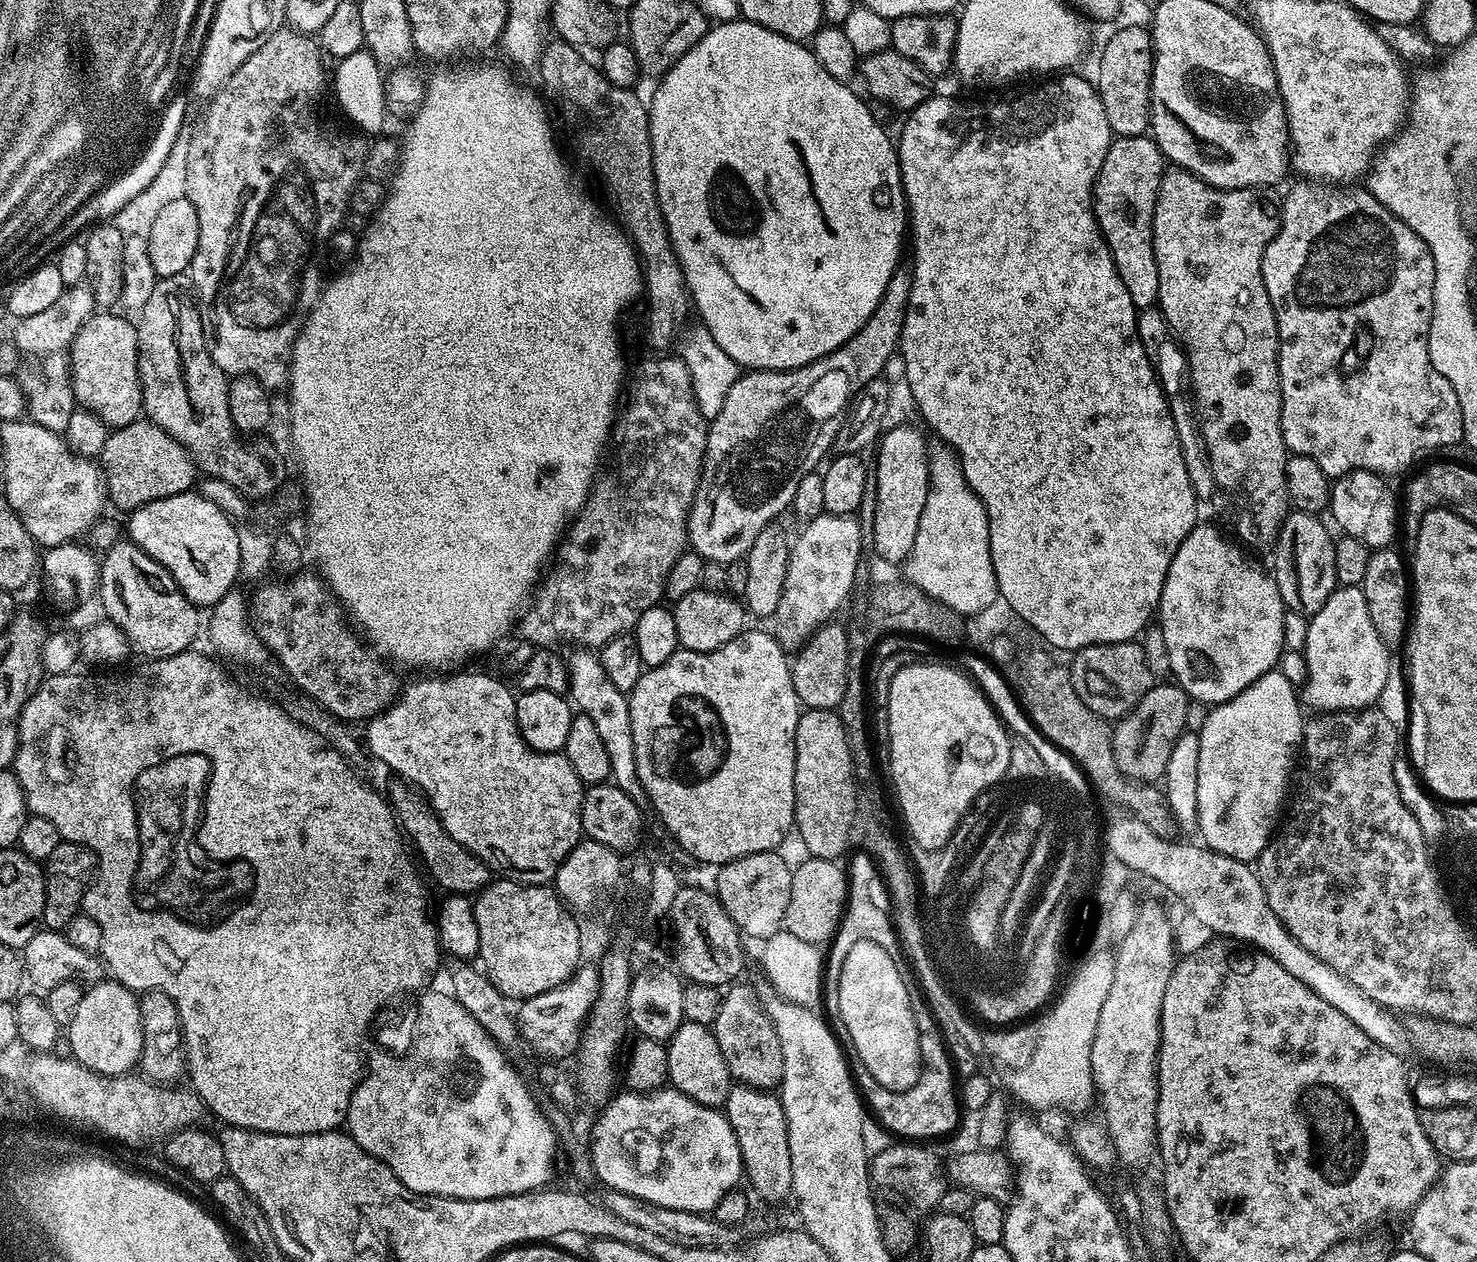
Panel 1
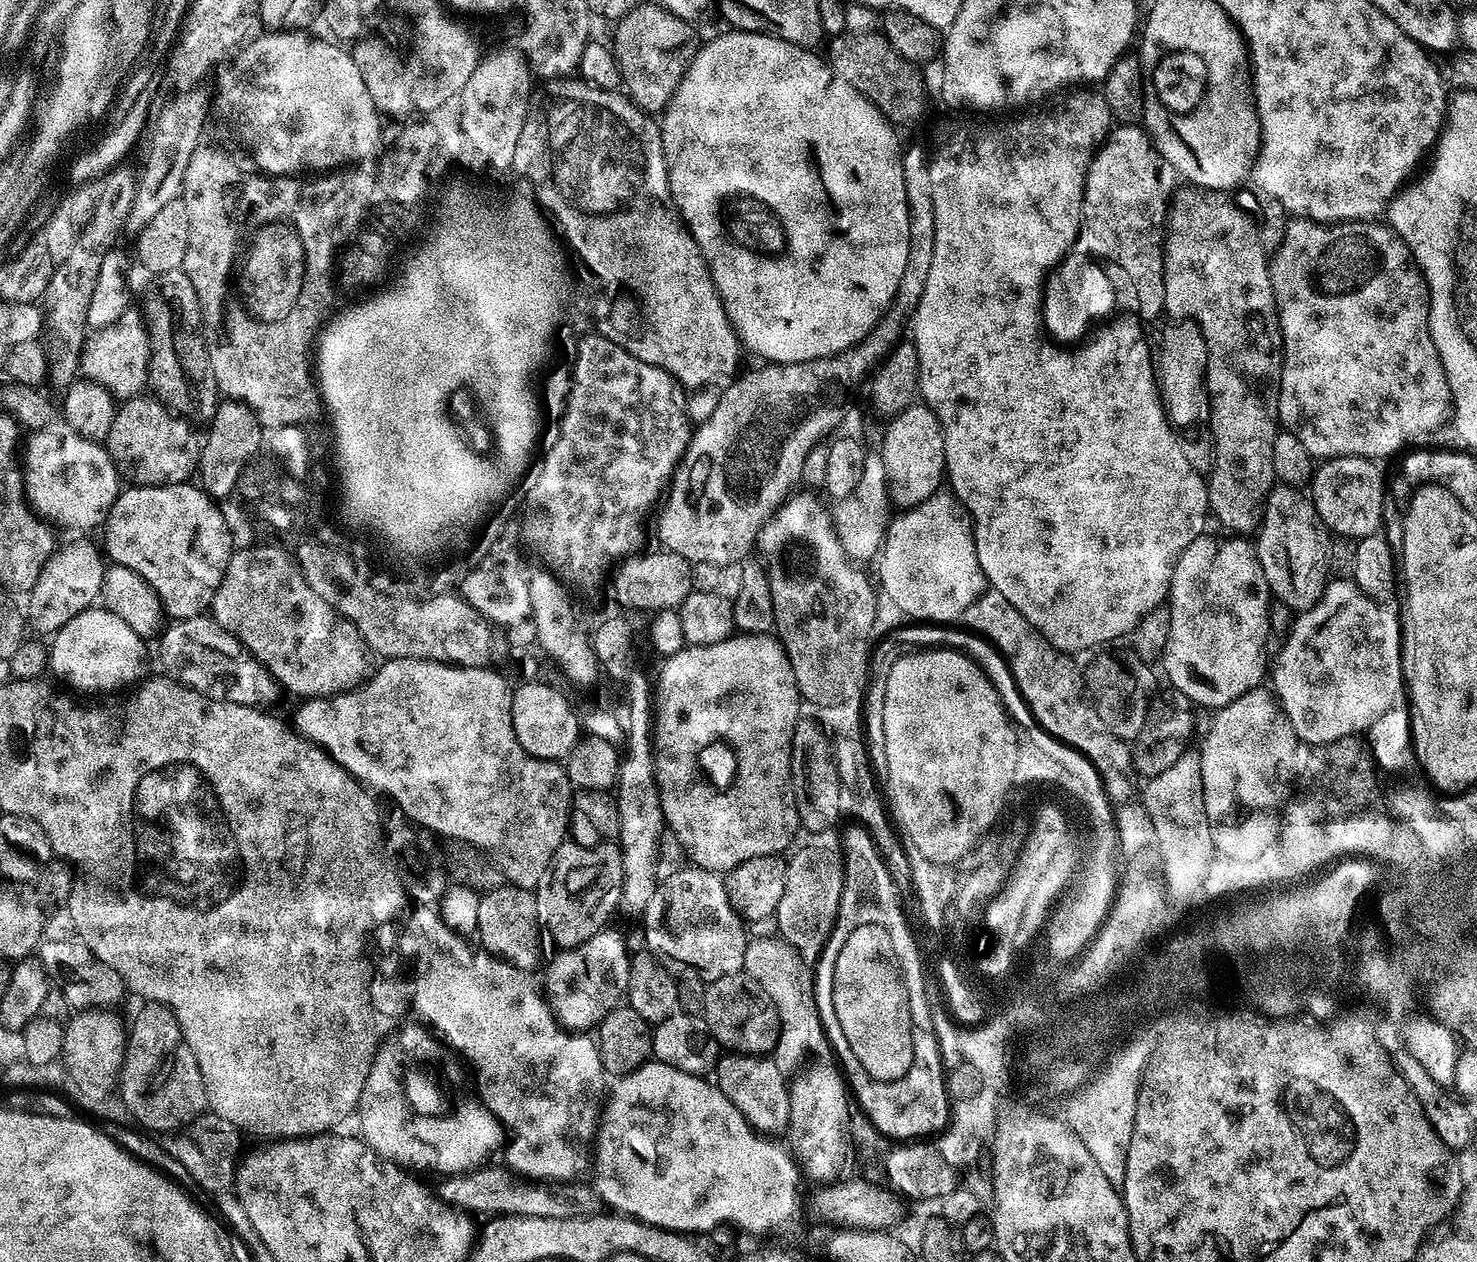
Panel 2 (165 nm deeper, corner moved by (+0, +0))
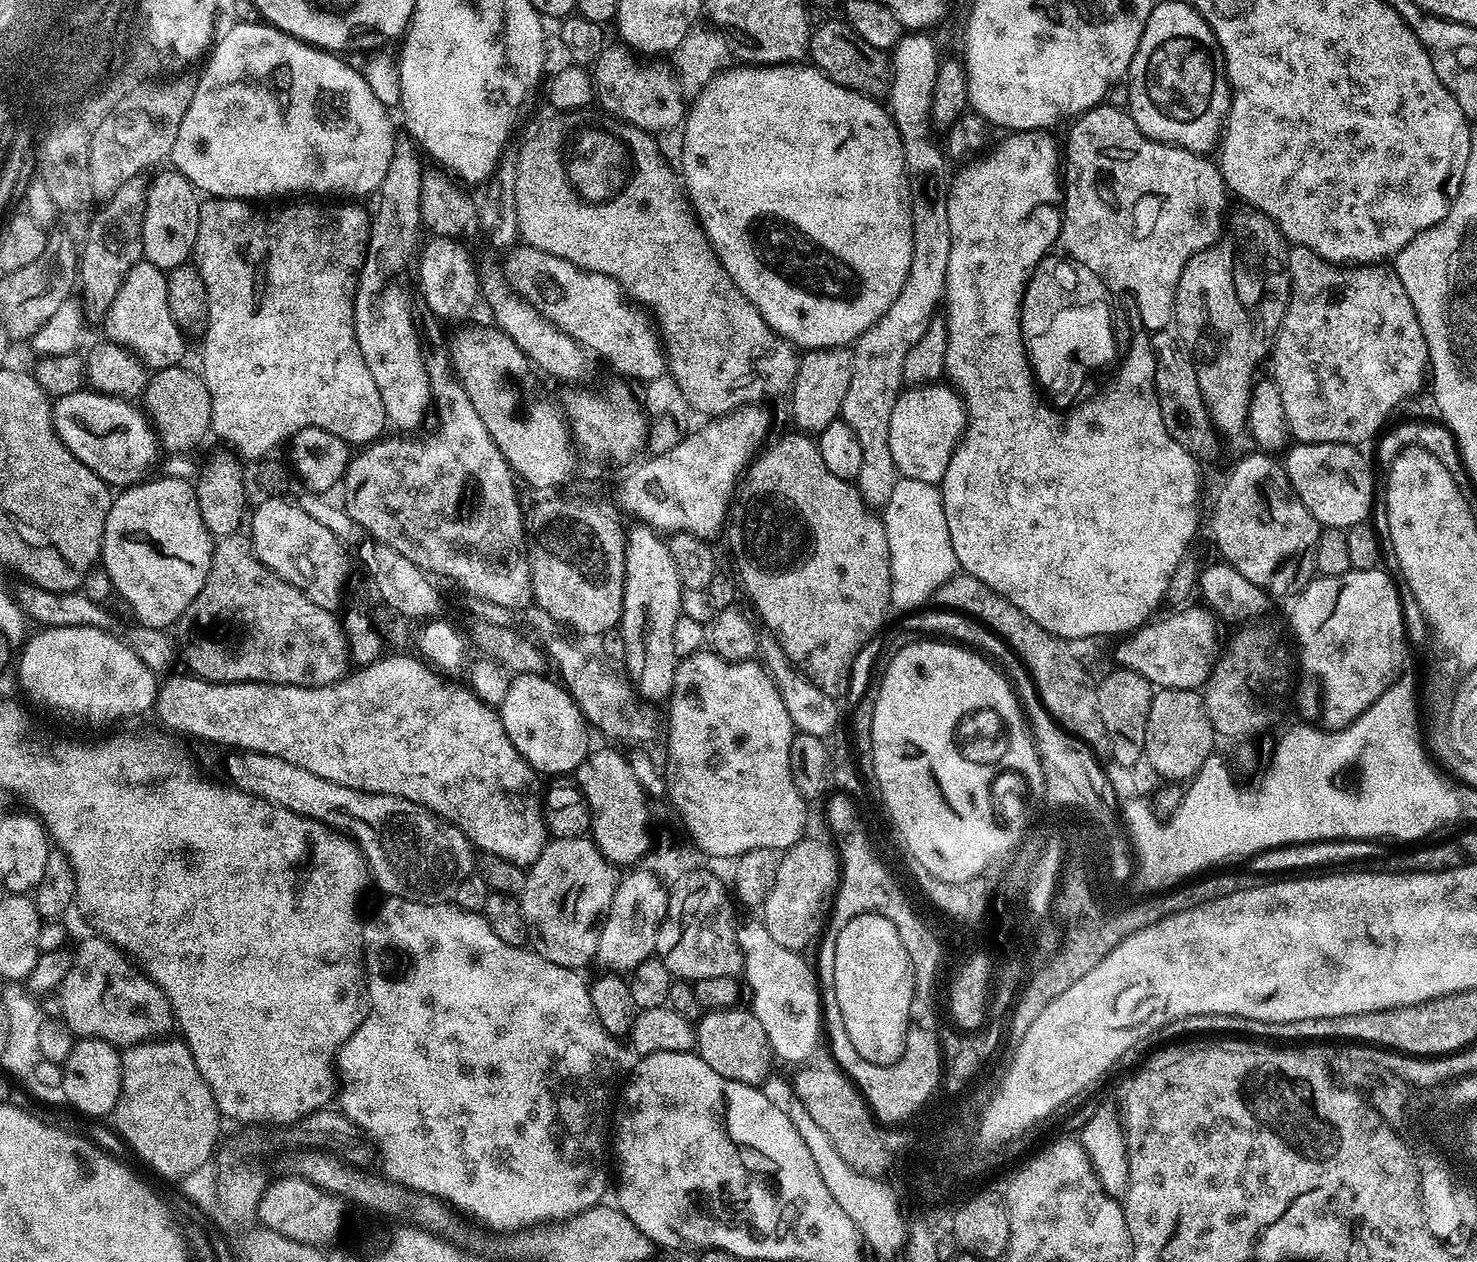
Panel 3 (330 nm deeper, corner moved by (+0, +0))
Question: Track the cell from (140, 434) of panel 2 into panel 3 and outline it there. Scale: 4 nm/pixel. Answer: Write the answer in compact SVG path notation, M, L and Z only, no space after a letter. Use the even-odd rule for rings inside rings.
M188 366L153 371L144 387L142 408L163 451L165 448L168 452L184 452L202 443L212 426L210 390L206 390L203 375L195 376Z

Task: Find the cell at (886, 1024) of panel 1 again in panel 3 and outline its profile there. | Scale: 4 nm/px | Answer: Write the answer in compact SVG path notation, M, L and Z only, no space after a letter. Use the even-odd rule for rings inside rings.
M869 912L850 918L850 922L842 926L837 950L834 951L836 1011L842 1014L842 1022L846 1022L846 1034L850 1034L854 1050L858 1050L858 1054L866 1058L866 1062L893 1064L898 1062L898 1058L902 1058L910 1027L908 988L912 988L912 980L908 980L908 960L904 960L904 948L900 948L900 940L896 940L896 932L892 932L890 918L882 918L882 914Z

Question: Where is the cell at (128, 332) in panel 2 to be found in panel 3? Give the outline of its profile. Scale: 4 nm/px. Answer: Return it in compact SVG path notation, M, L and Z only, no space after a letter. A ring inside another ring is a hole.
M141 258L126 274L114 302L102 317L104 332L111 343L128 349L145 369L159 370L183 365L186 337L170 314L168 278L165 269Z

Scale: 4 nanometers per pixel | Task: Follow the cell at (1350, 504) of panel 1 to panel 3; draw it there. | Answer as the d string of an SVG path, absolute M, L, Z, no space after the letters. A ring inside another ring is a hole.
M1293 443L1287 449L1286 471L1292 489L1302 498L1302 506L1314 514L1314 518L1325 528L1343 528L1345 530L1356 524L1365 523L1372 512L1372 491L1376 484L1372 481L1372 468L1368 460L1363 456L1359 447L1351 444L1301 444Z

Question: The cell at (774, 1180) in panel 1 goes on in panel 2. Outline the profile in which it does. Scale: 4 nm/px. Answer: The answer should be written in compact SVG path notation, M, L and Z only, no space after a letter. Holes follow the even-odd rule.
M724 1054L716 1061L714 1083L717 1088L742 1110L746 1122L761 1134L783 1133L788 1126L790 1114L790 1084L778 1070L776 1063L767 1055Z

